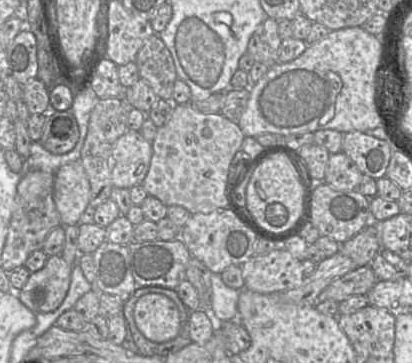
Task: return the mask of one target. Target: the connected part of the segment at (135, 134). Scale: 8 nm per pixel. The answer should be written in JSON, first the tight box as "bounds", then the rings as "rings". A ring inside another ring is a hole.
{"bounds":[111,130,152,189],"rings":[[[127,130],[115,143],[111,153],[111,180],[113,187],[130,189],[142,184],[152,157],[152,142],[148,142],[140,131]]]}

